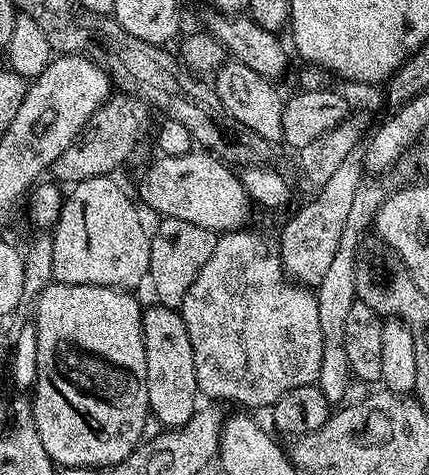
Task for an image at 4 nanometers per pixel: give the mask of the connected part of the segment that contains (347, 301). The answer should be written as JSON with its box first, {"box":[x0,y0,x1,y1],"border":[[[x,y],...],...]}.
{"box":[314,180,385,404],"border":[[[367,180],[357,188],[348,220],[345,222],[344,231],[341,232],[337,254],[330,264],[330,269],[326,270],[326,275],[322,277],[319,286],[314,291],[317,300],[317,317],[321,324],[321,336],[323,337],[317,385],[328,404],[339,404],[344,401],[342,398],[347,394],[347,380],[351,380],[353,376],[351,365],[345,356],[345,320],[349,317],[349,308],[353,308],[357,300],[355,296],[355,275],[357,273],[355,249],[359,246],[359,230],[370,231],[372,229],[375,214],[385,197],[385,189],[383,190],[379,182],[382,181]]]}

